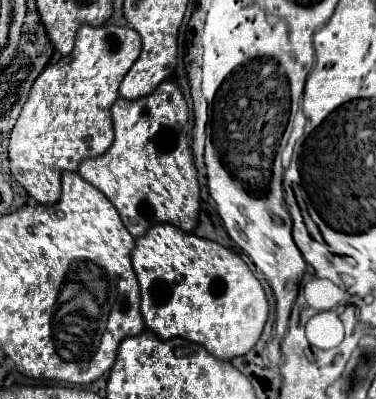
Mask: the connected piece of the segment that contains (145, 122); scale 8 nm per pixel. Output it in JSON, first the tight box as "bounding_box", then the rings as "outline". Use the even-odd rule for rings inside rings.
{"bounding_box":[78,81,200,237],"outline":[[[162,81],[142,99],[128,101],[118,97],[112,105],[112,121],[114,143],[106,153],[84,159],[78,173],[110,199],[134,237],[140,237],[150,225],[162,221],[182,231],[192,231],[198,223],[200,189],[186,137],[188,105],[180,87],[174,81]]]}

